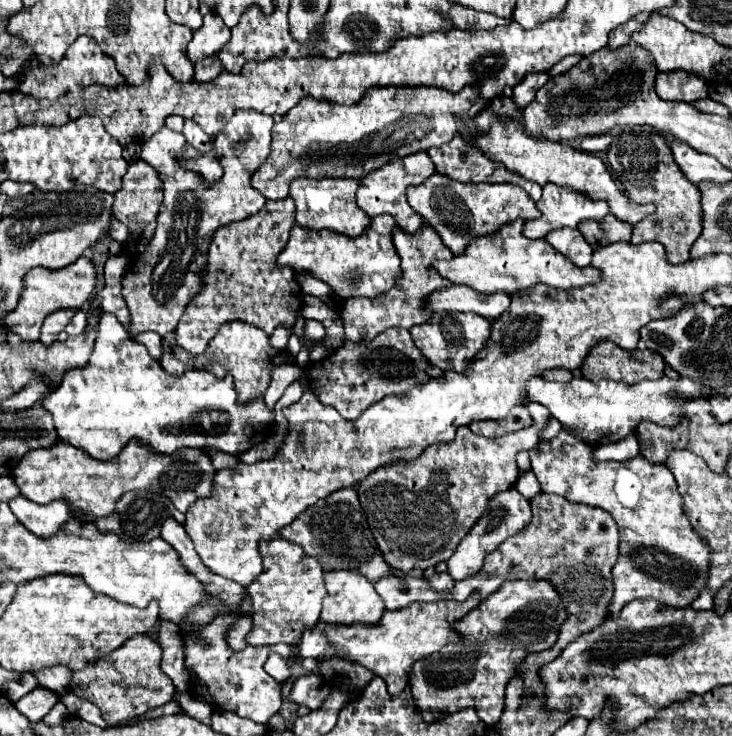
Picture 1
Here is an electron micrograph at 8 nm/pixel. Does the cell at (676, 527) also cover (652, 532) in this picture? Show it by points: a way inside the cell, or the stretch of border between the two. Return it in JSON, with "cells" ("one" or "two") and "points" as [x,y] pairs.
{"cells":"one","points":[[665,521]]}

